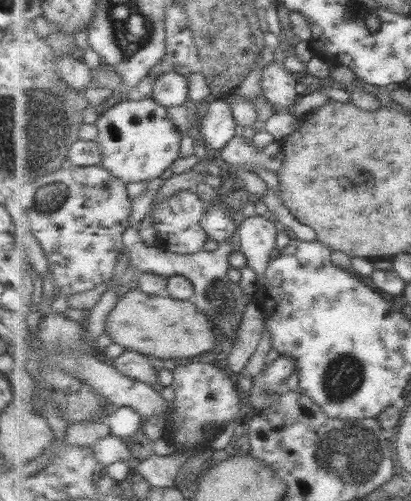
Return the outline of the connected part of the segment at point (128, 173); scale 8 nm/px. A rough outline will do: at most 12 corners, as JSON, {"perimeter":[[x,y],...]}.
{"perimeter":[[154,97],[115,100],[102,165],[130,182],[169,175],[184,135]]}

